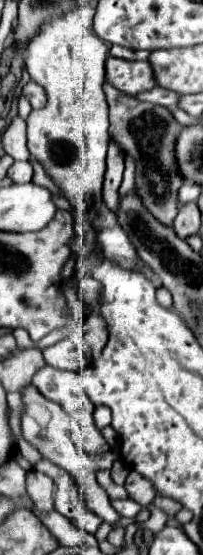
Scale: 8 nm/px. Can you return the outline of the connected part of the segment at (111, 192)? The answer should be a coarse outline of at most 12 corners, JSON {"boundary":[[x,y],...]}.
{"boundary":[[110,141],[108,169],[102,197],[112,211],[118,211],[118,187],[124,171],[124,155]]}

